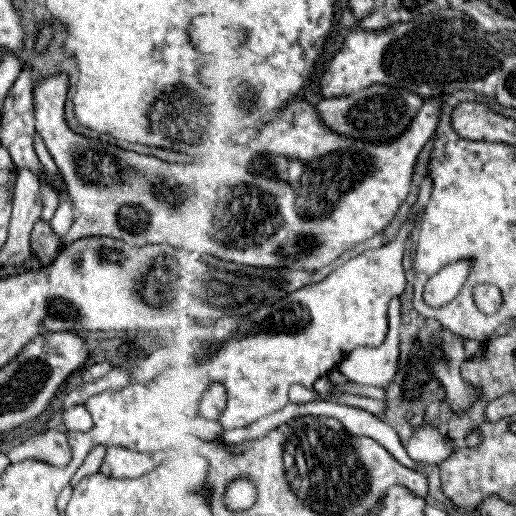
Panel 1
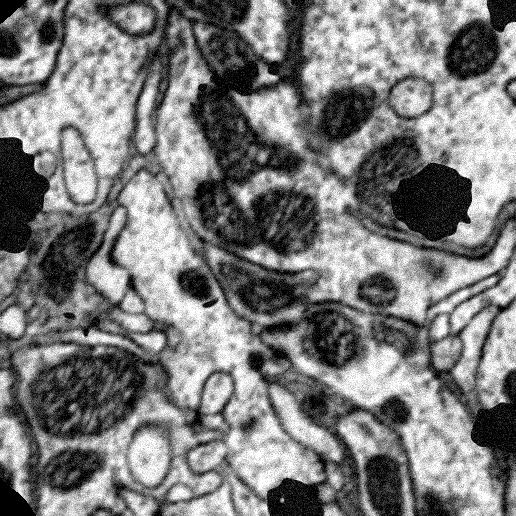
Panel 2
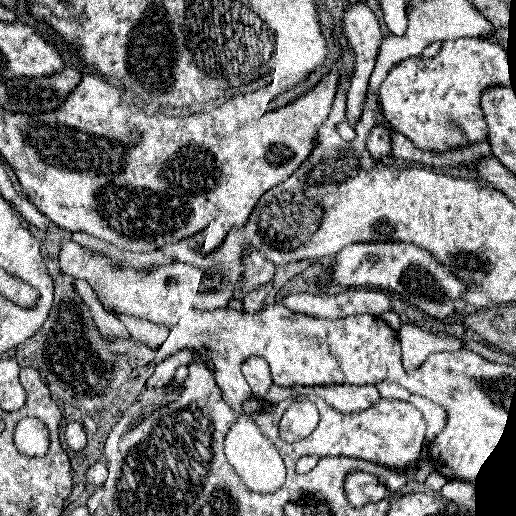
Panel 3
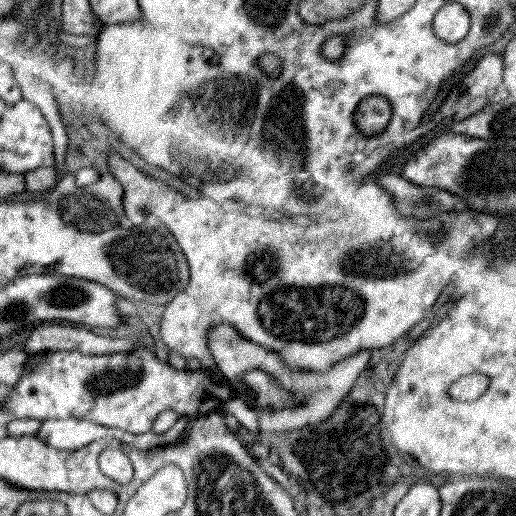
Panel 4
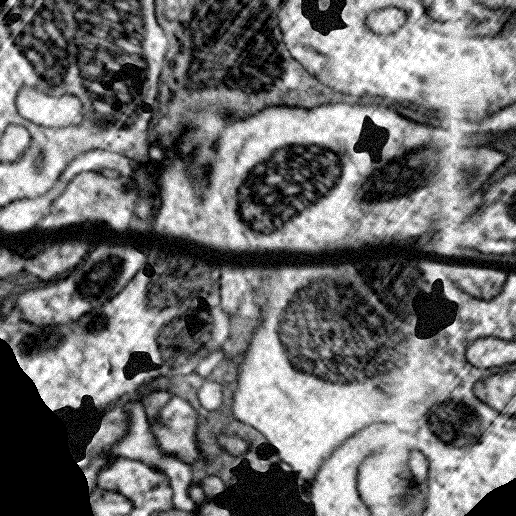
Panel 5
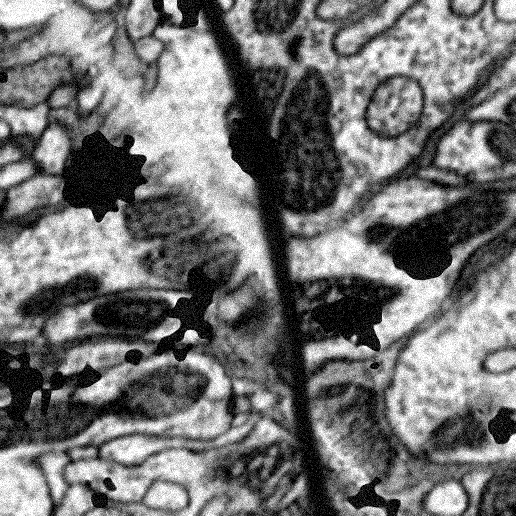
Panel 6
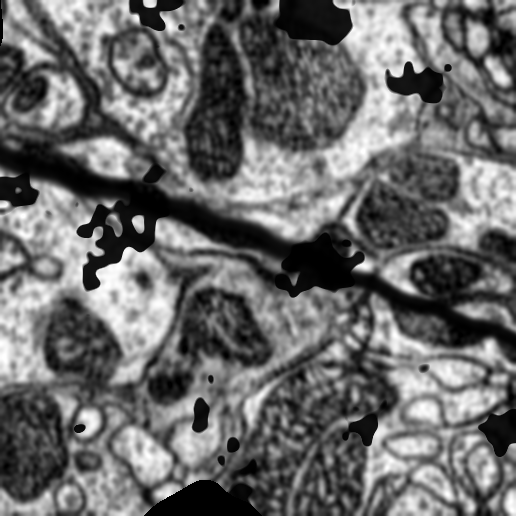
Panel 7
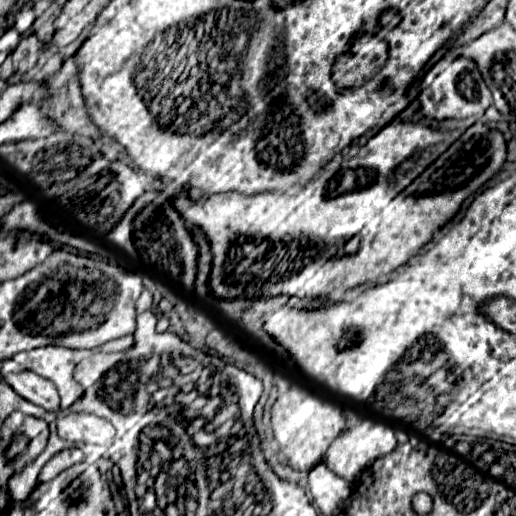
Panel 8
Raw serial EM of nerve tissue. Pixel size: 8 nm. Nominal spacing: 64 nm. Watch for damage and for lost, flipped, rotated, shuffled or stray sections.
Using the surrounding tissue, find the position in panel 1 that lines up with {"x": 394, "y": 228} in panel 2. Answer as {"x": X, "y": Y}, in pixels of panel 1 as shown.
{"x": 150, "y": 156}

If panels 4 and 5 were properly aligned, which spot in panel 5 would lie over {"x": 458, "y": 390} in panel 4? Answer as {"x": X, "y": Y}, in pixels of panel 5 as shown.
{"x": 365, "y": 27}

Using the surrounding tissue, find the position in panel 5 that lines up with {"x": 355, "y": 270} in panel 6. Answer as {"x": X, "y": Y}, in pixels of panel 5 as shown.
{"x": 338, "y": 191}

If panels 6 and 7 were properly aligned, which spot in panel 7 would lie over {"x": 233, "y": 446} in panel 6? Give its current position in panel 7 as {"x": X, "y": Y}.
{"x": 357, "y": 367}

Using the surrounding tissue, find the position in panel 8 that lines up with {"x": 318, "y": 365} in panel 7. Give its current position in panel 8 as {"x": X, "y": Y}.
{"x": 191, "y": 356}

